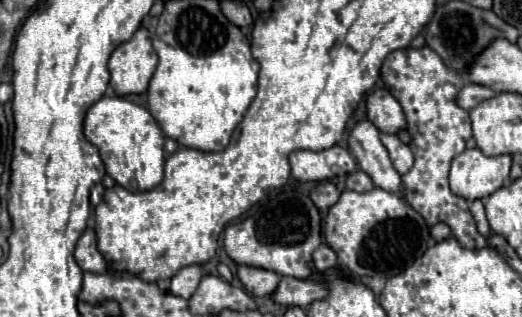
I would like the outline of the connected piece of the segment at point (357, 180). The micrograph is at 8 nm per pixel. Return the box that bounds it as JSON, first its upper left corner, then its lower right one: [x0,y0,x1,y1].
[346,170,374,192]

